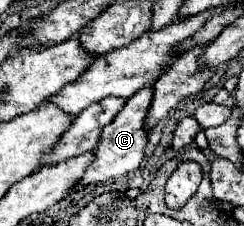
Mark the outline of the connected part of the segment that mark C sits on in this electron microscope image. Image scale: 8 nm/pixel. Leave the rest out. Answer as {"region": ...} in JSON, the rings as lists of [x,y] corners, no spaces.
{"region":[[[142,87],[142,91],[138,91],[138,95],[132,95],[124,109],[114,117],[114,121],[110,125],[104,127],[102,131],[102,139],[96,147],[96,161],[86,169],[82,181],[76,185],[76,189],[90,185],[90,183],[102,183],[106,179],[114,179],[114,177],[122,177],[134,169],[140,167],[142,159],[144,159],[144,151],[148,145],[148,135],[150,131],[146,131],[144,123],[146,123],[146,111],[150,111],[150,99],[154,97],[154,89],[152,87]]]}

